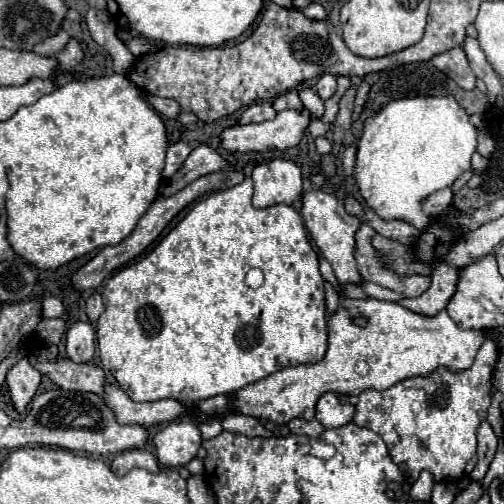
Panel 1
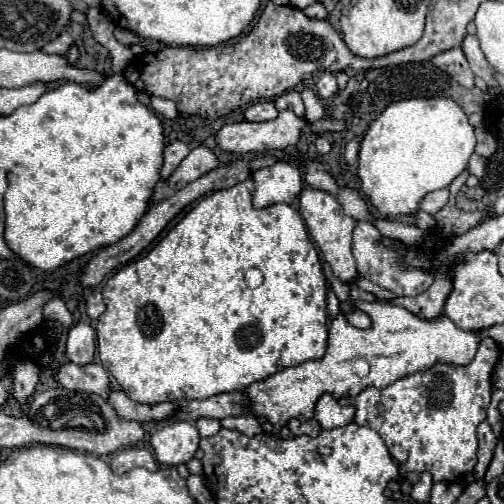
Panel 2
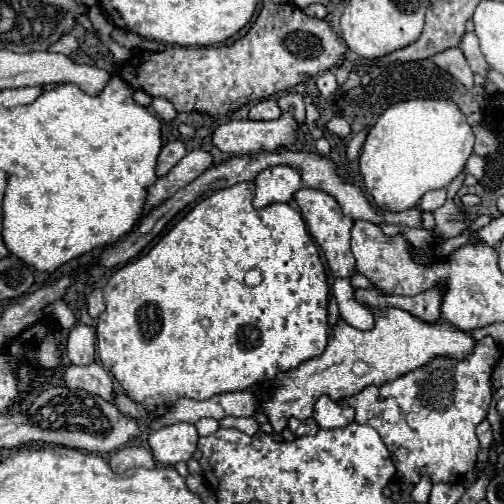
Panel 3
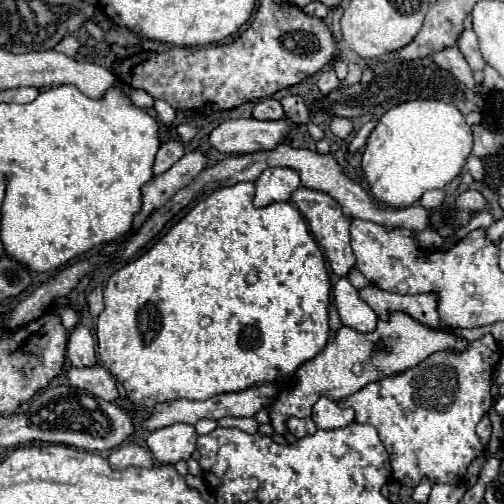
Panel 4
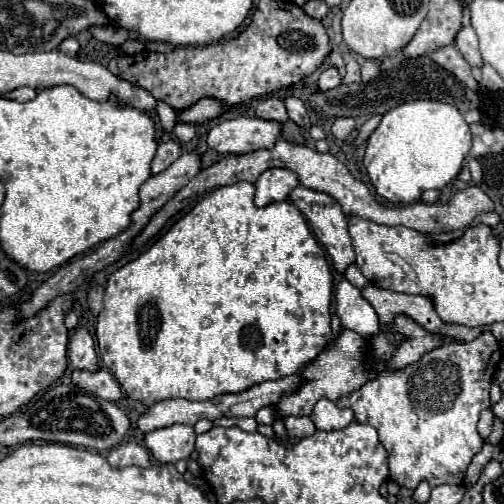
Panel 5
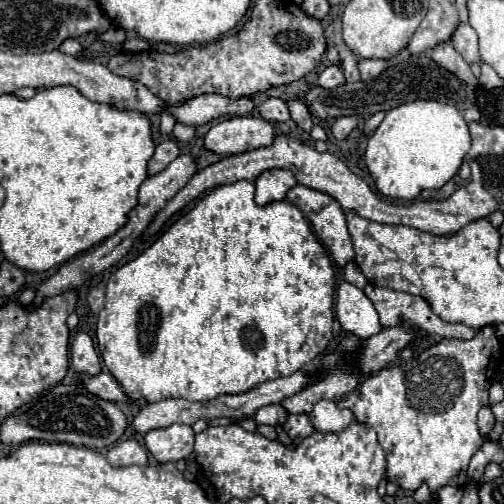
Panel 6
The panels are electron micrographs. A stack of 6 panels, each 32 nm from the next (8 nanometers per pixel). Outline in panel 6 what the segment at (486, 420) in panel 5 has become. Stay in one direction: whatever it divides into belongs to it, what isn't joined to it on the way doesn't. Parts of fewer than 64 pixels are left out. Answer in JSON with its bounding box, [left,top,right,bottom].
[478,408,496,436]

